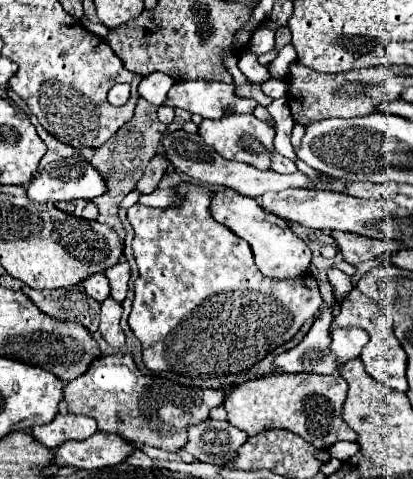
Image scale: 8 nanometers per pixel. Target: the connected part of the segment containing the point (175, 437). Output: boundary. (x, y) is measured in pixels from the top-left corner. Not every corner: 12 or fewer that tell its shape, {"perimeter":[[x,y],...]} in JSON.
{"perimeter":[[131,355],[65,383],[71,413],[131,443],[175,451],[223,403],[143,375]]}

